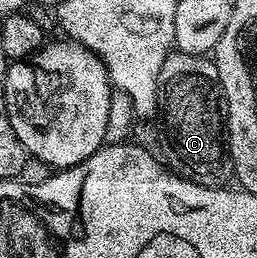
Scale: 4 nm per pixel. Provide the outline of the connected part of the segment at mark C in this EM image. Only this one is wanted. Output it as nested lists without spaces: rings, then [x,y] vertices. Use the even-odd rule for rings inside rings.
[[[172,51],[159,70],[157,116],[161,120],[161,152],[159,156],[170,170],[199,186],[226,187],[234,179],[233,162],[227,155],[227,113],[225,93],[221,90],[219,70],[208,55],[196,56]]]

